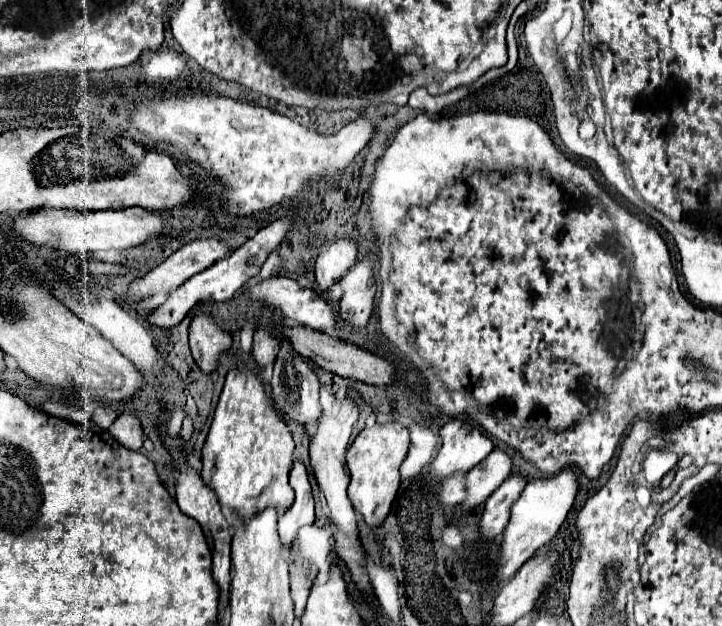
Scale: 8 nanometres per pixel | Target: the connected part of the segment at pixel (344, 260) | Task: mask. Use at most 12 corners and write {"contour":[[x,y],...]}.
{"contour":[[353,239],[325,243],[315,263],[325,293],[355,263]]}

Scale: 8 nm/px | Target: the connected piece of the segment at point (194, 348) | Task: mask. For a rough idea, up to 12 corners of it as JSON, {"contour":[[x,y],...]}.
{"contour":[[197,315],[189,329],[195,363],[207,375],[233,339],[207,315]]}

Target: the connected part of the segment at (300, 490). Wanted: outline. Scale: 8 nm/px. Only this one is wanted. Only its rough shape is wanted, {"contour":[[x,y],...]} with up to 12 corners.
{"contour":[[229,371],[201,477],[243,521],[285,511],[283,551],[315,521],[281,415]]}

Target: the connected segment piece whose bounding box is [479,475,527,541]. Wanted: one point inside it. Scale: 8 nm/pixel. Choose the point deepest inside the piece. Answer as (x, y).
(495, 515)

